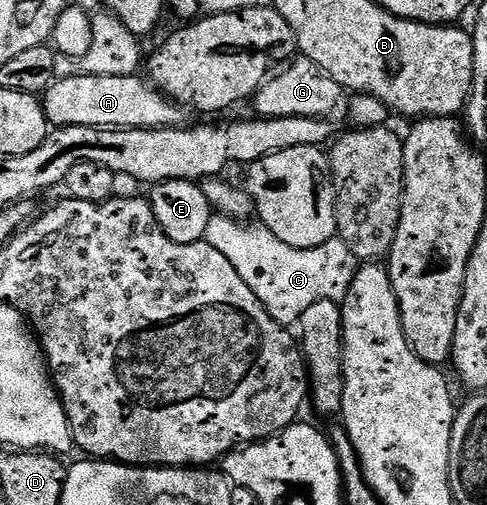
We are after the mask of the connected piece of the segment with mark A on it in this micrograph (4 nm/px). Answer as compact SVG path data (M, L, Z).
M139 75L57 79L42 94L41 100L48 122L55 127L76 125L98 129L166 129L184 124L184 110Z

